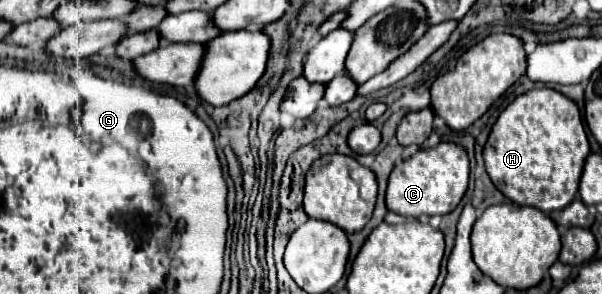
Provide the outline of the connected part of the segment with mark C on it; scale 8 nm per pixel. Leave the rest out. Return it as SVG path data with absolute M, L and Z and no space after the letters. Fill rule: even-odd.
M440 142L434 148L420 148L414 156L394 166L386 190L388 210L406 218L450 214L468 188L468 164L468 154L458 144Z

